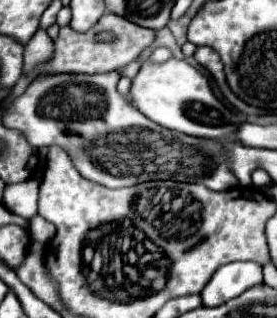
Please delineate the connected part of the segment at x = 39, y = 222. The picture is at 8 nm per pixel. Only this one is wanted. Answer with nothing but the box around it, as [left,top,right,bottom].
[29,214,56,244]

